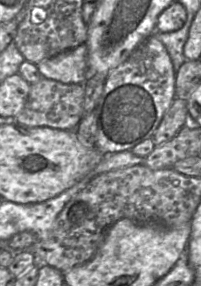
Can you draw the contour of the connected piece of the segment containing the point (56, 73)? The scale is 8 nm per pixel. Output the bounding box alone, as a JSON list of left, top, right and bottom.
[37,44,88,84]

